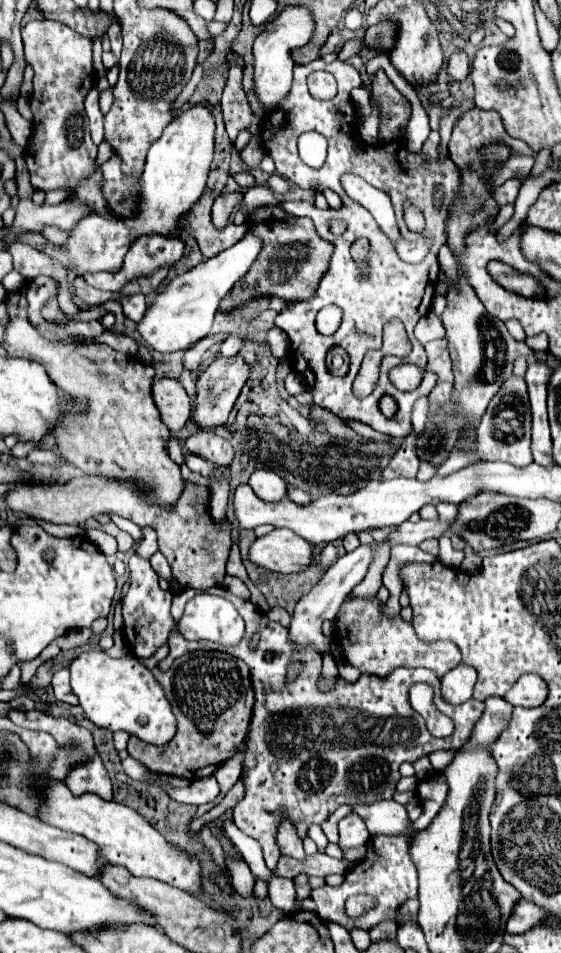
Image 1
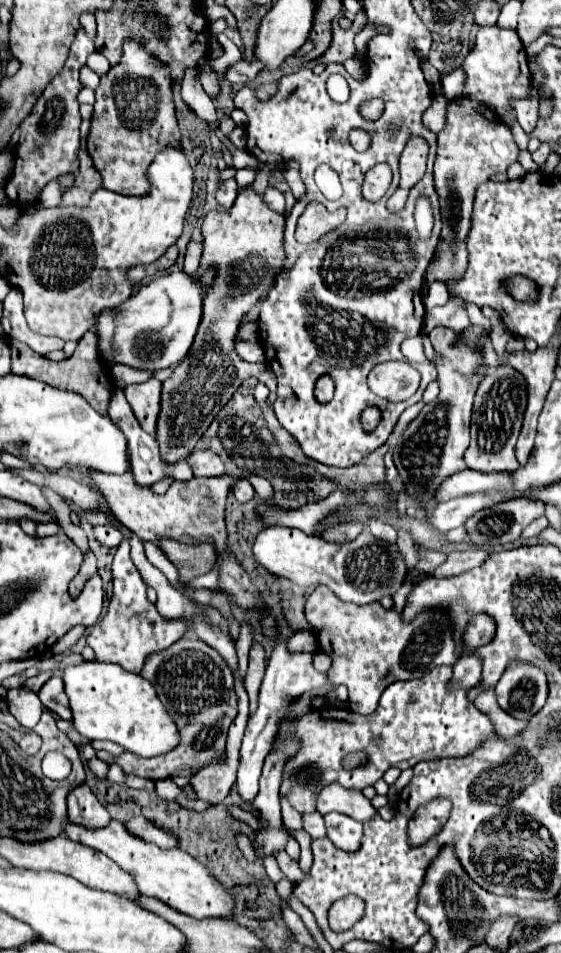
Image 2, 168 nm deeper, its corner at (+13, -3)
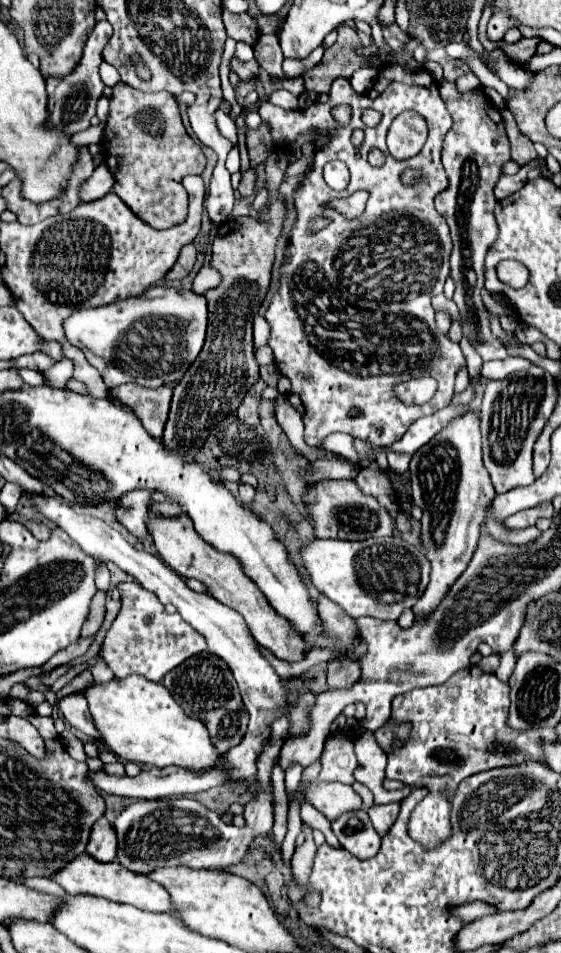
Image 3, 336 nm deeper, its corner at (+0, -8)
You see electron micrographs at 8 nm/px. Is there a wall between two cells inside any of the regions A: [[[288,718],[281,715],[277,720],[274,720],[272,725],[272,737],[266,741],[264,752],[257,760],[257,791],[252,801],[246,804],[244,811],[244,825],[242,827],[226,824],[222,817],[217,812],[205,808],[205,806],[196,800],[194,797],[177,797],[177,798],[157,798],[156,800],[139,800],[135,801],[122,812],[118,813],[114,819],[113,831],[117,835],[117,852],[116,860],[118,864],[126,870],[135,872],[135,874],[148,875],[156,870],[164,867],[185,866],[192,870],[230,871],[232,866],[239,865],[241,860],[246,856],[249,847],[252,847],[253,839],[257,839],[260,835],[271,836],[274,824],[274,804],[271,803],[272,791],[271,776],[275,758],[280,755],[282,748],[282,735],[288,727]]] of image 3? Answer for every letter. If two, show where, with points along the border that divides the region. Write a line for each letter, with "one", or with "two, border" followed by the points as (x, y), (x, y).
A: one

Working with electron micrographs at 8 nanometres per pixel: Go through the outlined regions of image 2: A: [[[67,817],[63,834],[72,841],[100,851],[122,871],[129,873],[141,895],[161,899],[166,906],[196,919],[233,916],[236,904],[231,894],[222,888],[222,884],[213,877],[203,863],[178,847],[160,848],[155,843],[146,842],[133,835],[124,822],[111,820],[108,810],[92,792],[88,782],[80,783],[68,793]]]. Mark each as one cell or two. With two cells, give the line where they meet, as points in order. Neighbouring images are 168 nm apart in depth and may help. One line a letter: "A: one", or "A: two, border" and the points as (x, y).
A: two, border (110, 819), (104, 826), (96, 828), (90, 828), (68, 820)

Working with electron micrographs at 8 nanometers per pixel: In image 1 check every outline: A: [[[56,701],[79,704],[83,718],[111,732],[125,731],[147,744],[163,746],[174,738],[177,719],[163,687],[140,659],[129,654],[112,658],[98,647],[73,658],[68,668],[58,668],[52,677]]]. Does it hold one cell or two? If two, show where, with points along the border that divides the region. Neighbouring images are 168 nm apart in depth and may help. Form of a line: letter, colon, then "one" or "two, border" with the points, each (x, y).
A: two, border (68, 668), (70, 687), (78, 703)

